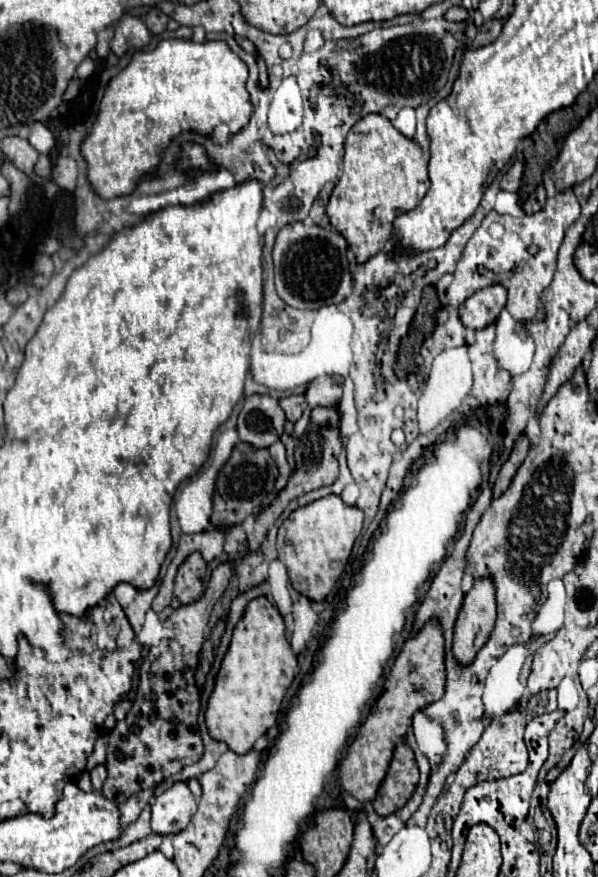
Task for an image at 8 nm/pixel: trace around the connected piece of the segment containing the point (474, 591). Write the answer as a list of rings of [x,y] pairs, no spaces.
[[[479,578],[465,594],[463,608],[455,622],[453,654],[461,664],[471,664],[475,654],[487,642],[495,624],[495,584],[491,578]]]

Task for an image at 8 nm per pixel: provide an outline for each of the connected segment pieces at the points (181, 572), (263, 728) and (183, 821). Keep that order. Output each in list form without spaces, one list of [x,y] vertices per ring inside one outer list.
[[[191,552],[179,566],[175,576],[175,596],[181,604],[191,604],[203,594],[205,568],[207,564],[199,552]]]
[[[253,598],[233,630],[231,644],[215,676],[213,692],[207,700],[205,722],[215,740],[223,740],[233,752],[245,754],[277,720],[281,700],[299,674],[297,656],[285,638],[285,622],[279,610],[265,598]]]
[[[175,782],[169,790],[157,796],[151,806],[151,828],[155,834],[177,834],[187,828],[197,812],[195,798],[187,788],[187,782]]]

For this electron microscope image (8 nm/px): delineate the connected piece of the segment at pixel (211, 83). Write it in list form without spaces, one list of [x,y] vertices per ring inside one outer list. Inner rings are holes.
[[[163,40],[151,52],[135,52],[129,64],[109,80],[95,122],[81,142],[81,154],[87,162],[87,180],[95,194],[101,198],[131,194],[139,178],[157,168],[163,148],[185,130],[211,134],[219,122],[225,122],[231,132],[239,132],[253,112],[245,88],[247,76],[249,70],[245,62],[233,54],[225,42],[195,44],[191,40]]]

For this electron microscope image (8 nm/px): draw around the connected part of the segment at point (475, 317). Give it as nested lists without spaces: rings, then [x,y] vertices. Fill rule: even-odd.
[[[487,286],[483,290],[477,290],[463,302],[463,306],[459,306],[459,318],[465,328],[481,330],[499,316],[505,302],[507,290],[503,286]]]

